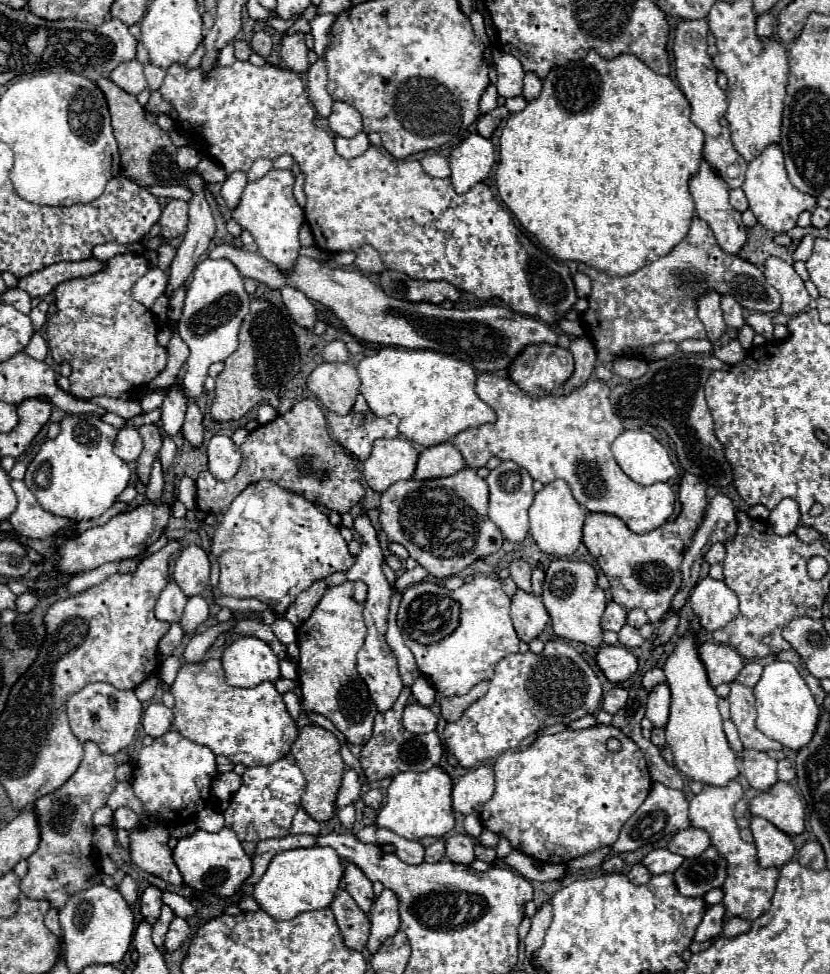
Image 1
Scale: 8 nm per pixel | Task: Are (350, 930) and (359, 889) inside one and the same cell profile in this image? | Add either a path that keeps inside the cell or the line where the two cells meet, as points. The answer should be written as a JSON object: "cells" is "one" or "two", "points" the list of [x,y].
{"cells":"two","points":[[345,890],[353,897],[353,900],[355,900],[357,906],[359,906],[359,908],[361,908],[363,912],[368,913]]}

